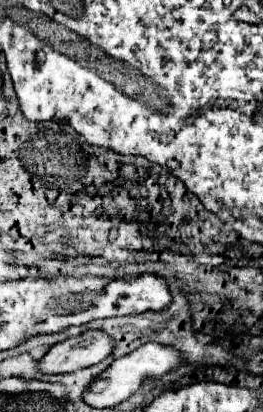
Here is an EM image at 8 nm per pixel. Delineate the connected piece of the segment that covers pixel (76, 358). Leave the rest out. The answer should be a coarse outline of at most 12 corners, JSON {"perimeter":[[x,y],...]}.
{"perimeter":[[88,329],[50,347],[46,373],[70,373],[104,361],[116,339]]}

